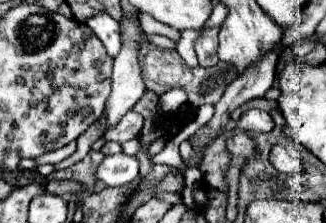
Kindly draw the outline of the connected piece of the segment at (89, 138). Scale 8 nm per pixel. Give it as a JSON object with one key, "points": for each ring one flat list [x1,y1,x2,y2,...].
{"points":[[101,116,85,134,81,134,81,136,77,138,77,150,75,150,75,154,71,154,71,156,65,158,63,162,55,164,55,170,63,170,63,168,69,168,69,166,73,166,75,162,79,162,79,160,91,150,91,144,101,136,103,126,105,126,105,118]]}

